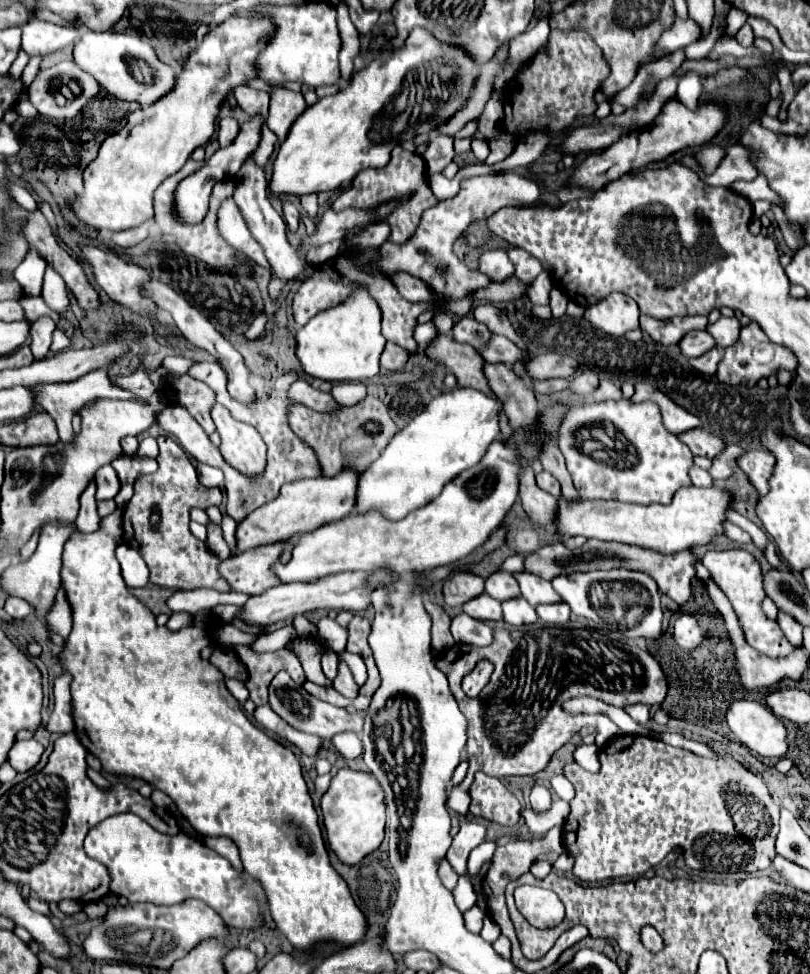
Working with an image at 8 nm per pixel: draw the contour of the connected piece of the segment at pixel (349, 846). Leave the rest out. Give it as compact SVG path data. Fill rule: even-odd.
M341 768L331 780L329 790L321 796L321 812L329 846L345 864L357 864L363 856L375 852L383 842L385 794L377 778L369 772Z

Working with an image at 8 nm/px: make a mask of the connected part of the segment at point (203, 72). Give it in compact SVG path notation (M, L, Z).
M253 10L251 16L229 18L217 24L215 28L211 28L205 34L203 42L187 56L183 64L183 72L177 74L173 88L151 106L129 114L125 128L121 128L115 134L109 134L103 140L99 148L99 156L85 170L83 194L77 194L77 198L71 202L71 208L77 214L77 218L91 228L97 230L105 228L113 232L135 228L145 220L153 218L153 192L165 178L169 178L171 174L183 168L183 164L187 162L187 158L195 148L207 144L207 140L215 132L215 118L219 116L219 110L227 102L229 94L237 86L245 86L247 80L257 78L257 56L265 50L273 34L275 34L273 20L259 10Z

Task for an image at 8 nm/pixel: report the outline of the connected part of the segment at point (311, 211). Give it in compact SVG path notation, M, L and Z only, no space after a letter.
M312 193L301 197L301 204L310 217L316 217L318 212L318 194Z

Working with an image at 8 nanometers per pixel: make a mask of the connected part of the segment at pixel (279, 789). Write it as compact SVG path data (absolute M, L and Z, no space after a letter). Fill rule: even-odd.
M119 510L107 518L101 520L101 532L93 532L93 534L79 534L73 532L71 540L65 544L65 554L63 554L63 588L69 596L69 602L73 602L73 632L67 640L67 646L61 654L61 662L63 666L73 674L73 682L71 682L71 698L73 698L73 720L75 720L75 734L81 740L81 744L85 748L89 748L91 754L95 754L105 772L109 774L119 774L119 776L135 776L145 780L147 784L159 788L161 792L165 792L169 798L173 798L179 814L183 818L187 818L191 822L191 826L203 834L203 836L227 836L231 838L241 852L241 862L245 866L245 872L255 878L261 888L265 890L267 902L269 902L269 910L271 910L271 918L277 924L277 930L283 932L287 936L287 940L291 942L291 946L295 950L301 952L313 952L313 948L319 942L335 942L339 946L353 946L357 942L361 942L369 930L367 918L365 914L359 910L359 906L355 904L347 882L337 874L337 870L331 866L329 862L329 852L325 848L323 842L323 834L319 828L319 816L313 808L313 800L307 792L303 774L301 774L301 766L297 756L283 744L279 744L277 740L269 738L263 730L255 728L249 718L243 714L239 702L229 694L229 690L225 688L223 682L223 674L213 668L213 664L209 664L207 660L201 660L199 650L205 648L211 640L209 636L205 636L205 630L199 626L193 628L181 628L179 632L169 632L167 628L157 628L157 622L151 614L149 608L145 608L131 592L129 588L125 588L125 582L121 580L121 568L117 564L115 558L115 546L117 540L121 538L121 514Z

